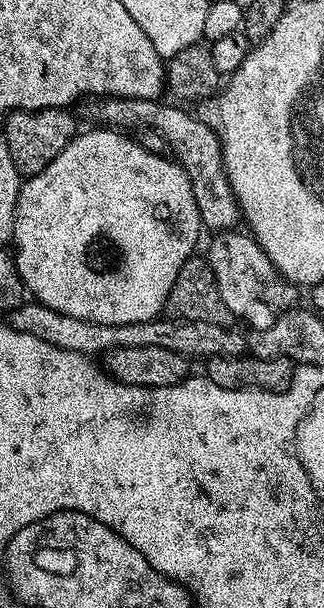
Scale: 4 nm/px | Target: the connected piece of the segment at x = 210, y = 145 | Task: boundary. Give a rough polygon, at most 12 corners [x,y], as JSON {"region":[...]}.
{"region":[[91,97],[92,124],[164,135],[208,232],[240,222],[217,133],[186,106]]}

